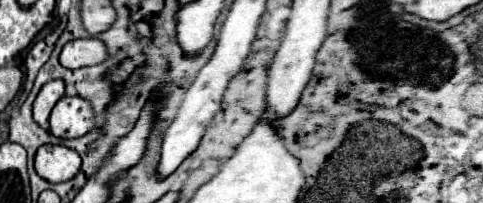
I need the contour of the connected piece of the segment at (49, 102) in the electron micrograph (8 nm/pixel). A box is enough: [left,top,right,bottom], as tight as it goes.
[32,80,64,128]

